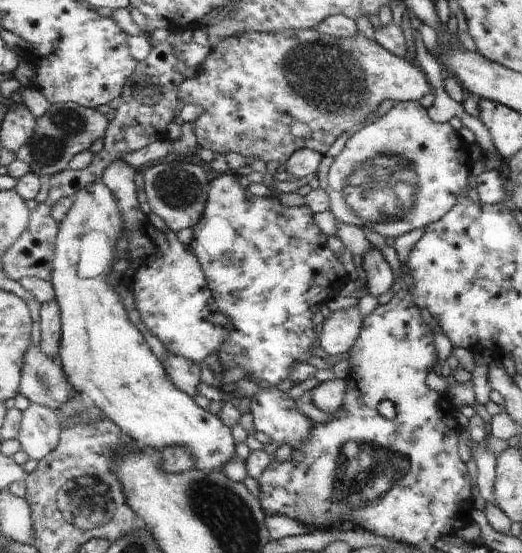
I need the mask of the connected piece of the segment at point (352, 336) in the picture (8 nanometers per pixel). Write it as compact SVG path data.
M356 305L333 311L322 324L321 348L328 355L348 353L360 336L364 319Z

